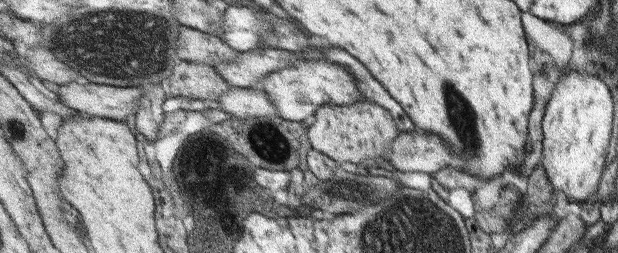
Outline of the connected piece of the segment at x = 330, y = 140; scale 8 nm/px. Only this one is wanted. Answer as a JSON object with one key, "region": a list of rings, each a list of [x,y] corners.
{"region":[[[367,100],[356,101],[352,105],[322,105],[314,114],[315,121],[307,127],[306,137],[310,147],[327,155],[337,164],[346,162],[364,166],[374,159],[383,157],[386,149],[401,133],[396,121],[385,108]]]}

